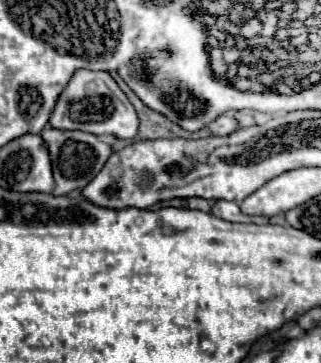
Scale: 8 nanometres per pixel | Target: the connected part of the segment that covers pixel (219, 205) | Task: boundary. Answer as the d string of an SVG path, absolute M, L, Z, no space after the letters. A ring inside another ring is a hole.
M217 201L213 207L213 215L225 219L225 221L239 221L239 223L267 223L265 217L251 217L251 215L243 215L237 203L231 201Z

